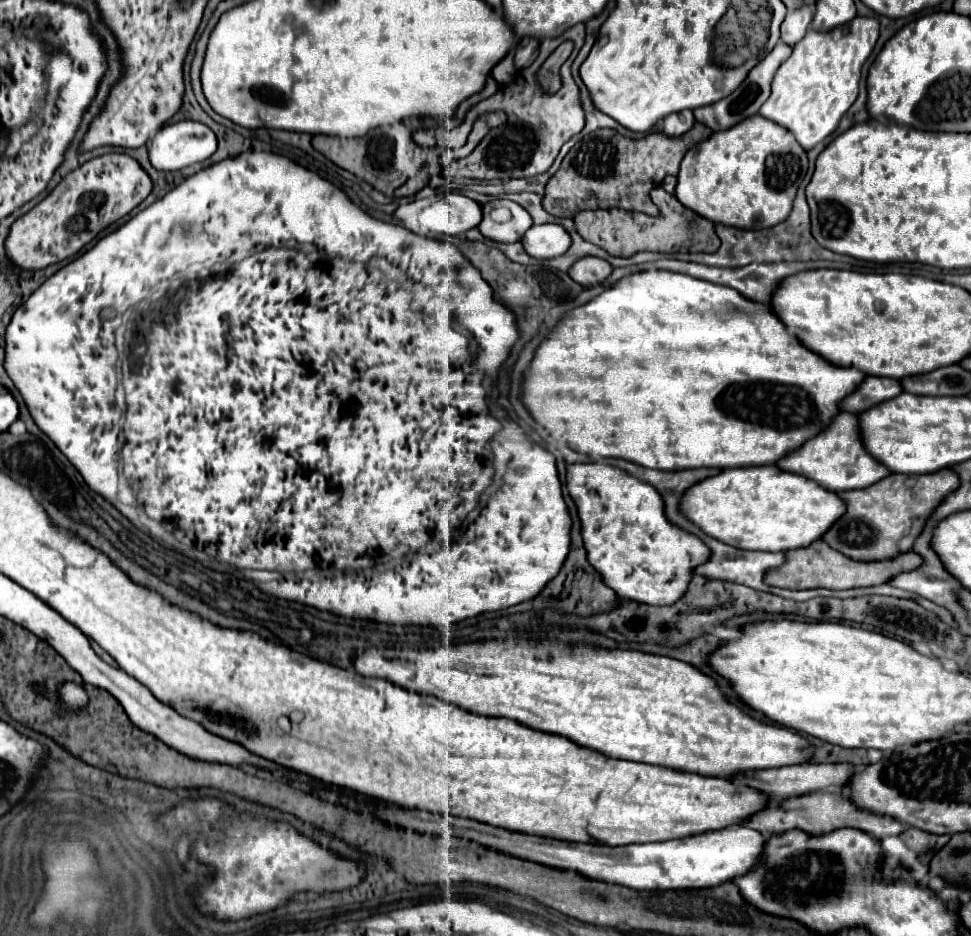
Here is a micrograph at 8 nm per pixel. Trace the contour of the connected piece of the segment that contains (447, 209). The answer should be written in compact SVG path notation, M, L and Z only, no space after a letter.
M450 192L436 204L424 208L418 214L418 222L428 232L458 236L480 224L480 204Z

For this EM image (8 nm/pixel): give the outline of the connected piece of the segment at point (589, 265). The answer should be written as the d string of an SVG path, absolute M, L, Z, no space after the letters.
M582 256L580 260L576 260L572 264L572 268L568 270L570 278L576 280L582 286L592 286L602 282L608 274L612 272L612 266L596 256Z

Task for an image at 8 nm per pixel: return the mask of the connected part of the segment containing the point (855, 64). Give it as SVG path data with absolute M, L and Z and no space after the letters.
M856 16L852 22L842 24L830 32L814 32L810 30L800 44L794 46L790 58L778 68L774 80L772 80L772 94L768 100L762 104L760 114L784 128L788 128L798 144L804 150L814 148L818 142L822 142L826 136L830 136L836 128L844 112L854 104L858 96L858 80L860 80L860 68L874 50L874 44L878 40L878 20L876 18L866 18L866 16Z

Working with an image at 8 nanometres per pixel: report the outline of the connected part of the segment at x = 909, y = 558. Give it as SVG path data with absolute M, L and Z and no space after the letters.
M824 540L812 542L808 548L796 548L792 552L784 552L786 560L780 568L772 568L772 572L764 574L764 582L768 586L788 588L788 590L808 590L808 588L834 588L834 590L846 590L846 588L858 588L858 586L878 586L884 584L888 578L914 570L922 564L922 558L914 552L898 554L894 560L874 560L874 562L858 562L852 560L840 552L834 552L828 548Z

